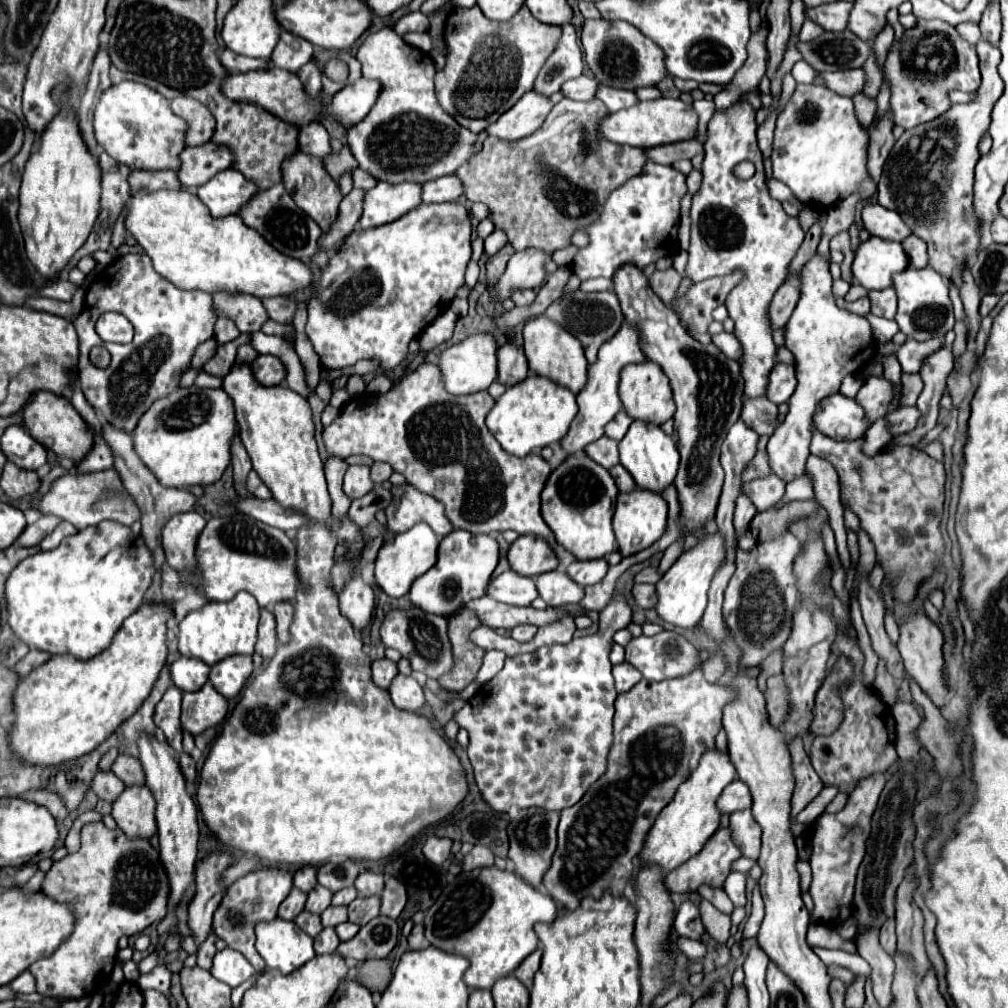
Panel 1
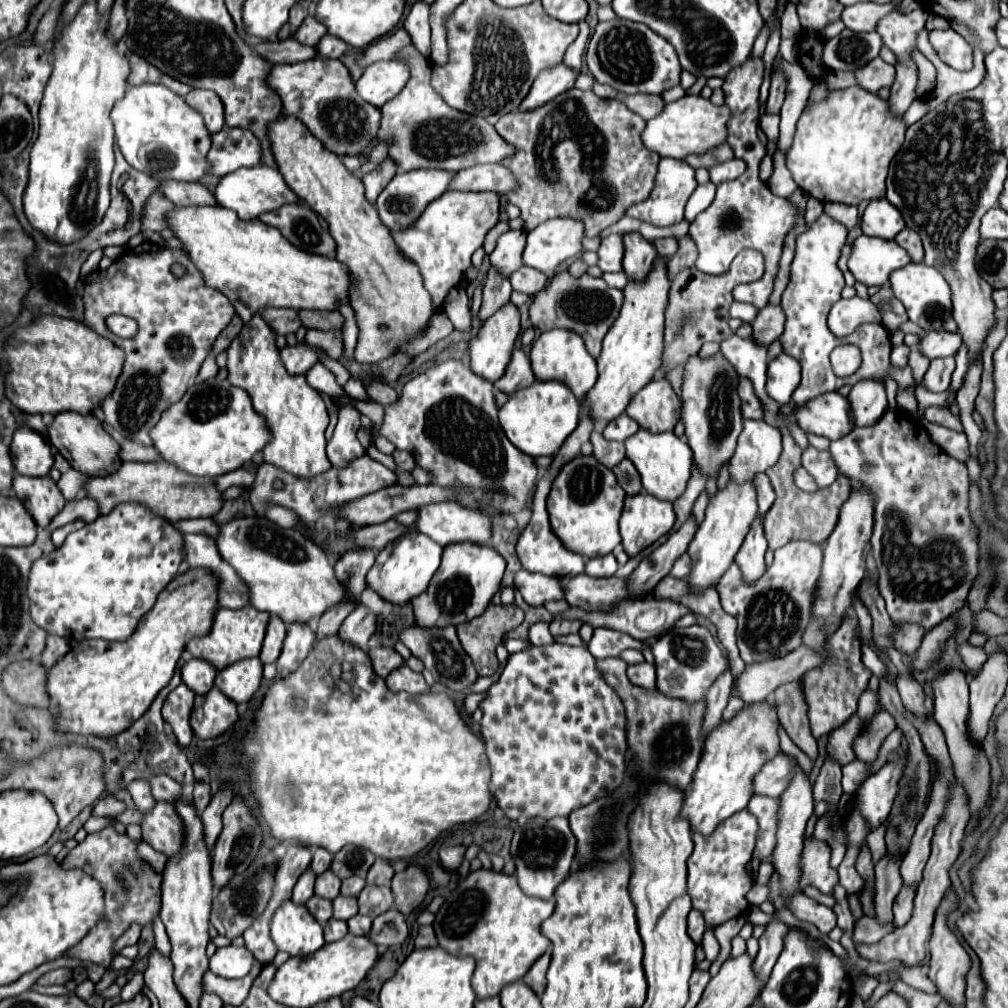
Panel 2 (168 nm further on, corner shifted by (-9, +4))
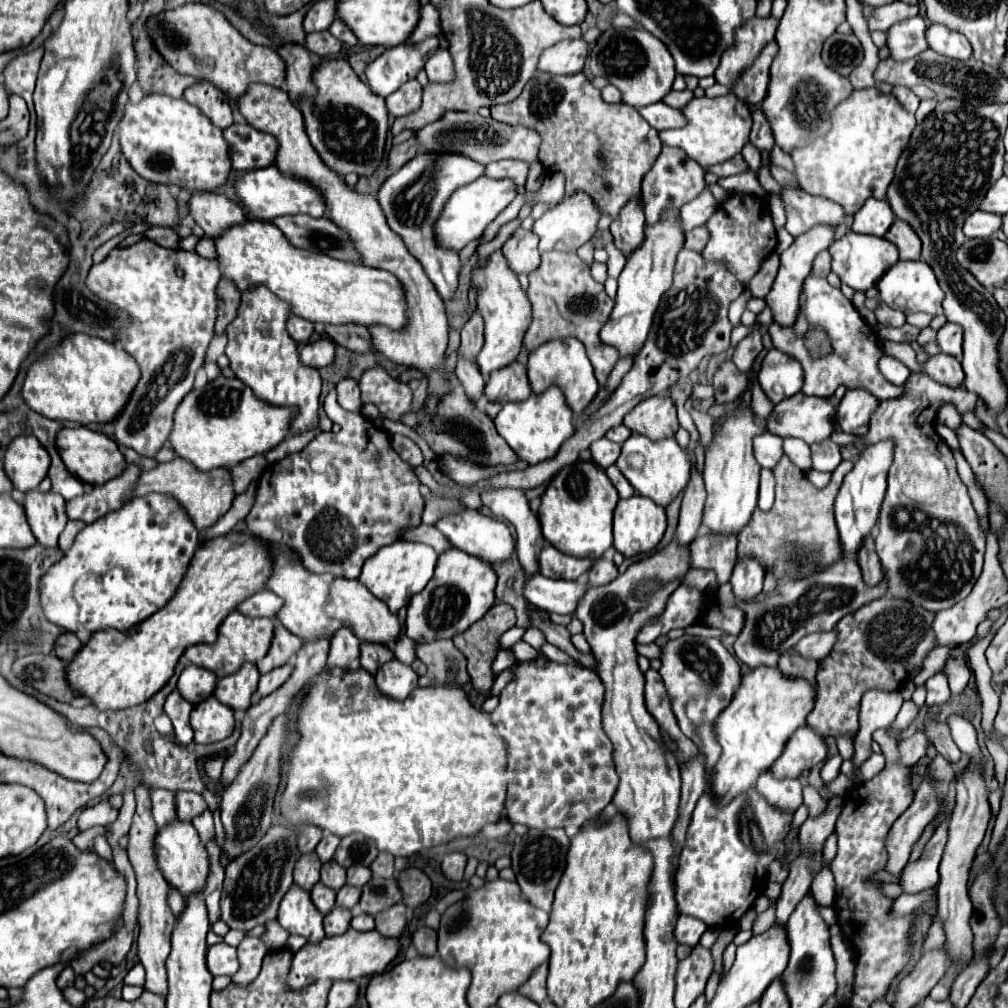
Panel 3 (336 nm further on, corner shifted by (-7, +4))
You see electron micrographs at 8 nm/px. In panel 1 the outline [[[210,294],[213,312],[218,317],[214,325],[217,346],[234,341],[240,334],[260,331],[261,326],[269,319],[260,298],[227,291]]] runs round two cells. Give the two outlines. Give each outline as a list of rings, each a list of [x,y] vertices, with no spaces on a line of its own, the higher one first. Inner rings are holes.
[[[216,291],[210,293],[215,316],[232,320],[240,334],[260,331],[261,326],[269,319],[260,298],[246,293],[229,293]]]
[[[221,317],[215,322],[214,339],[217,340],[217,346],[234,341],[239,335],[240,331],[237,329],[237,326],[233,324],[232,320],[227,320]]]

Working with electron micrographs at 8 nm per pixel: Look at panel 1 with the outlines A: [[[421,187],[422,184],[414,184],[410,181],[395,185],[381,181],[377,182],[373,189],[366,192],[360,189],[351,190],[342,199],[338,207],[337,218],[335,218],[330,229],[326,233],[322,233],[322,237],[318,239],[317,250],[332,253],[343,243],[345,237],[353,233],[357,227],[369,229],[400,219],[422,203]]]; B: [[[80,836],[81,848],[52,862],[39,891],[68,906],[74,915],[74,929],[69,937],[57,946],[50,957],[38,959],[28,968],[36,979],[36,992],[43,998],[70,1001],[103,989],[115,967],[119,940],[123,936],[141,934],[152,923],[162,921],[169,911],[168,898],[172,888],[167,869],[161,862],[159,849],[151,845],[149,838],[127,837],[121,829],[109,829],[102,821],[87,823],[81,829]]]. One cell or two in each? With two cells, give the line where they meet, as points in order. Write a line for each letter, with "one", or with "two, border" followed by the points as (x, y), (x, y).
A: two, border (365, 192), (361, 209), (357, 226)
B: one

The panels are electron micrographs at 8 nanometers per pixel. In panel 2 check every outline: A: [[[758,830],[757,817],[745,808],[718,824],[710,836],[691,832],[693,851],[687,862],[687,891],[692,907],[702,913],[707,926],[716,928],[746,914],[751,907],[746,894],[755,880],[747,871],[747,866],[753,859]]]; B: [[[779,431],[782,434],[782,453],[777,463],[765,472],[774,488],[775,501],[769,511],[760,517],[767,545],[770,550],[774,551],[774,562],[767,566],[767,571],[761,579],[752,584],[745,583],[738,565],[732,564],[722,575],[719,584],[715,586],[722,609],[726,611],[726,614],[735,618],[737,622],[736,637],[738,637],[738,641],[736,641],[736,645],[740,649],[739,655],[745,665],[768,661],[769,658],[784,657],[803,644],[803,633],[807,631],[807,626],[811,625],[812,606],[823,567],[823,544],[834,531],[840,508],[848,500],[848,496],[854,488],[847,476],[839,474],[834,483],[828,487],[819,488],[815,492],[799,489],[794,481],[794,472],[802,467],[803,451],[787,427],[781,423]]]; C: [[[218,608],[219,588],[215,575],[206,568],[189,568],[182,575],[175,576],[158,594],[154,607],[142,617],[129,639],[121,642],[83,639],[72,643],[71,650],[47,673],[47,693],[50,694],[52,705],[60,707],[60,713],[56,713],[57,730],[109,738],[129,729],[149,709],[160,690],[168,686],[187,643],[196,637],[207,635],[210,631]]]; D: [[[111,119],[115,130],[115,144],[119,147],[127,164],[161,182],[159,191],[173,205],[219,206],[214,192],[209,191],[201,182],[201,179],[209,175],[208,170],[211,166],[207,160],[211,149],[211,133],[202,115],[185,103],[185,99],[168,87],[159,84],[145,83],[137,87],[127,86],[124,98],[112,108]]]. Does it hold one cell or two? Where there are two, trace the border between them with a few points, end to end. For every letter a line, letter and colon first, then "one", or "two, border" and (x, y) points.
A: one
B: two, border (822, 546), (814, 541), (798, 539), (791, 540), (774, 552)
C: one
D: two, border (161, 182), (168, 179), (200, 182)

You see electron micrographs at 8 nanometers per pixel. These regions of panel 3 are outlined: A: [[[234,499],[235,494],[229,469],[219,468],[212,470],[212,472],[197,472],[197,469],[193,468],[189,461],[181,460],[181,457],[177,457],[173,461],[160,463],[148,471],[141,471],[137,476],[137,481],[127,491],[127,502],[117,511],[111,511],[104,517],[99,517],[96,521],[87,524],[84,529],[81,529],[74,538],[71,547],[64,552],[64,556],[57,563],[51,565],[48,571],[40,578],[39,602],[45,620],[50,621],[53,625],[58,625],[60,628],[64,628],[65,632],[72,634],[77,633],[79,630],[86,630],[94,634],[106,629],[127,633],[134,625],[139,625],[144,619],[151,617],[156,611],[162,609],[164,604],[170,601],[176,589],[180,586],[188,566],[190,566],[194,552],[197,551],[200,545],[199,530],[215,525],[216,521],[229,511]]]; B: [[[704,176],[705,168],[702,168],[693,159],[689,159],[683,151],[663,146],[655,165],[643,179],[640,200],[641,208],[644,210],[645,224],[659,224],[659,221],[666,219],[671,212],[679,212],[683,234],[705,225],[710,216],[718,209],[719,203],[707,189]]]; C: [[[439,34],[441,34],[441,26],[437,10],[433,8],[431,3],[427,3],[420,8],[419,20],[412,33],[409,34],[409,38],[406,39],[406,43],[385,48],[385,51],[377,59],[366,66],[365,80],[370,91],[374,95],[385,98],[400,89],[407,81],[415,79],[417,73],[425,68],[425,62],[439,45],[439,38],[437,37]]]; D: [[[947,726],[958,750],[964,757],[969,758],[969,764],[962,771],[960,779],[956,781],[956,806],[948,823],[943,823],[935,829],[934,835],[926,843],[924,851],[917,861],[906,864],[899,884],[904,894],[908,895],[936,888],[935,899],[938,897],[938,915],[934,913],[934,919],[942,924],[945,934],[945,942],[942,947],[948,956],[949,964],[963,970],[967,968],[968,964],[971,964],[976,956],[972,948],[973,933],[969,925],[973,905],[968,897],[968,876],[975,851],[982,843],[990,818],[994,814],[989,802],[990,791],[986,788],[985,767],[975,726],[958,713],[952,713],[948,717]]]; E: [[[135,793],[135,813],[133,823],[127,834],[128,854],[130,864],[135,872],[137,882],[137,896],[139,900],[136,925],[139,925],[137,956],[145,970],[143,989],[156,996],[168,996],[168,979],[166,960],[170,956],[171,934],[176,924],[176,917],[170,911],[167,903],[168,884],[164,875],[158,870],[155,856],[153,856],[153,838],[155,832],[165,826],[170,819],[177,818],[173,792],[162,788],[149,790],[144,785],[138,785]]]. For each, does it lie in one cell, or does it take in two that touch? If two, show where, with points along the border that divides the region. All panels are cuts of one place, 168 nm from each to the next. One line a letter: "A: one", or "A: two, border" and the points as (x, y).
A: two, border (127, 499), (148, 493), (167, 495), (176, 501), (176, 505), (199, 529)
B: two, border (706, 188), (692, 200), (679, 211)
C: two, border (436, 36), (430, 35), (420, 42), (406, 43)
D: two, border (948, 823), (947, 837), (944, 841), (938, 866), (936, 887)
E: two, border (150, 791), (148, 799), (150, 801), (151, 816), (158, 828)

